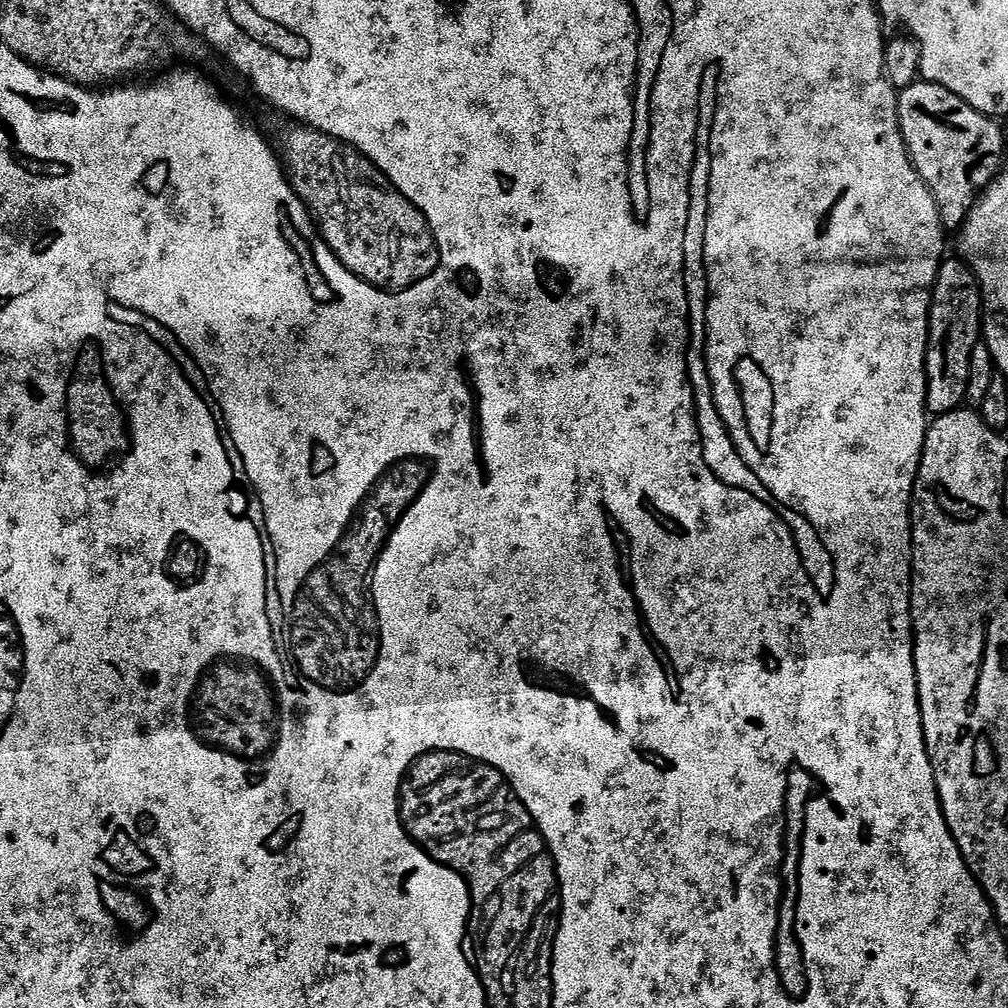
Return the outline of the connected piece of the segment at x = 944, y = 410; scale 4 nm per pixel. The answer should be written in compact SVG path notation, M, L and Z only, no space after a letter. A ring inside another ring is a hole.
M955 258L945 259L941 263L938 274L936 275L936 284L932 287L932 309L928 312L928 357L926 358L926 366L928 367L928 412L933 417L945 416L948 412L955 412L961 407L968 398L968 379L970 378L970 358L974 346L981 343L982 340L982 297L980 295L980 284L976 280L975 274L972 272L972 267L965 264L963 259Z

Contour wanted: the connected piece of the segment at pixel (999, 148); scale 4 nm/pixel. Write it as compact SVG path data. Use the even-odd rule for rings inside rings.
M915 82L909 88L902 89L896 97L898 102L898 122L902 130L902 138L908 147L908 156L918 174L926 182L926 186L934 194L936 209L940 211L940 220L945 229L959 230L963 228L968 212L991 186L992 180L1005 167L1004 132L1000 129L999 119L974 110L958 94L946 90L946 86L938 86L927 82Z

